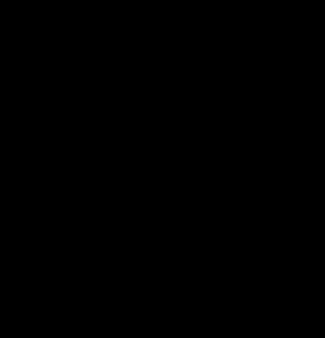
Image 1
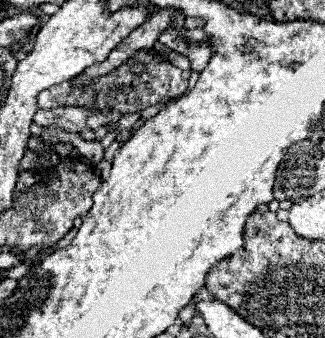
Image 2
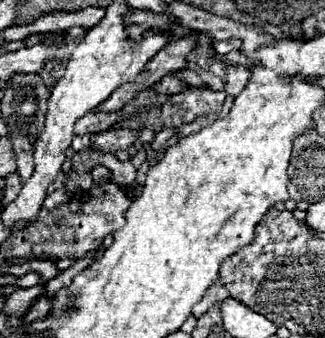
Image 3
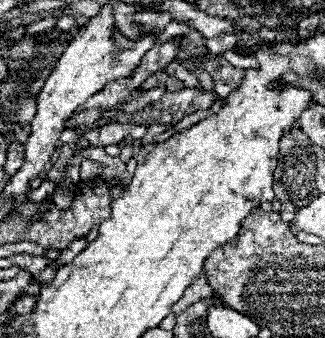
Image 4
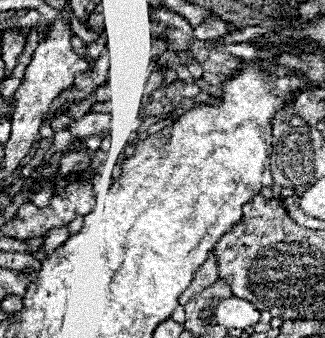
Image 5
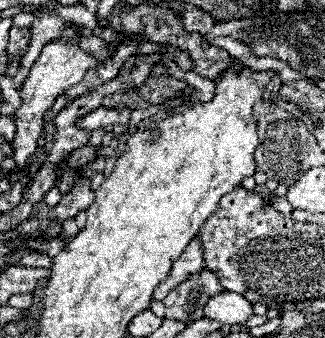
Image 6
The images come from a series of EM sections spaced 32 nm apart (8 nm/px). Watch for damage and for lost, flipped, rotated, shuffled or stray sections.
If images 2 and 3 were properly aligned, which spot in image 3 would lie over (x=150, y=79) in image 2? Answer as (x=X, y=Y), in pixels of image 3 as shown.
(x=181, y=99)

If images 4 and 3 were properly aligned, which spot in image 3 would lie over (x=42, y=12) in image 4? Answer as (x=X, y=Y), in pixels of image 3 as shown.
(x=48, y=20)

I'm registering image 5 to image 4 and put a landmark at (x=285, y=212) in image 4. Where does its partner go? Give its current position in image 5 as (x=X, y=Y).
(x=286, y=196)

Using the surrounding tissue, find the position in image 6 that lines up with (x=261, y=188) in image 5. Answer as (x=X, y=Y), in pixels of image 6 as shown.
(x=244, y=181)

